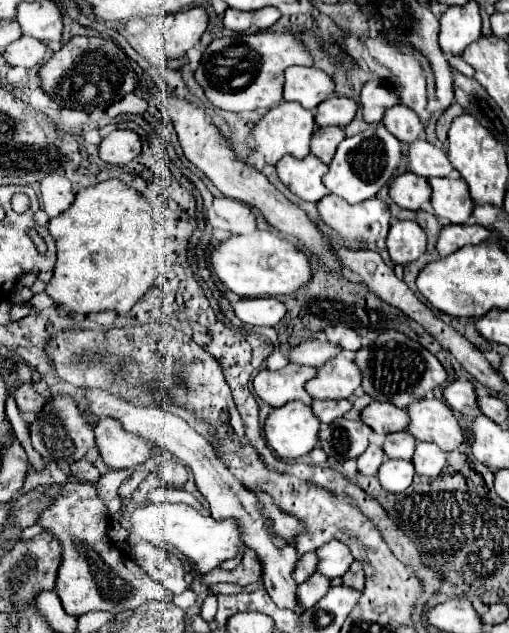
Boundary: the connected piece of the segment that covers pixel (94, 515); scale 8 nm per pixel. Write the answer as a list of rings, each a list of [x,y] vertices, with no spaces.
[[[66,482],[64,486],[60,486],[60,494],[40,514],[38,524],[48,534],[56,536],[62,546],[62,560],[56,576],[56,594],[64,610],[72,616],[80,616],[90,610],[126,612],[148,600],[172,600],[172,594],[166,592],[164,586],[148,578],[148,574],[134,562],[130,562],[126,554],[112,548],[114,544],[106,534],[108,522],[108,512],[102,500],[96,496],[96,488],[82,482]]]

